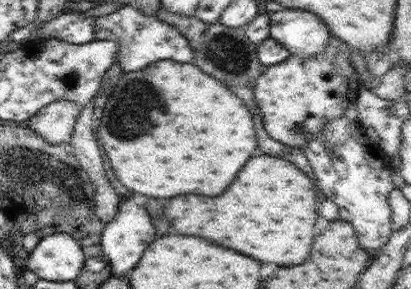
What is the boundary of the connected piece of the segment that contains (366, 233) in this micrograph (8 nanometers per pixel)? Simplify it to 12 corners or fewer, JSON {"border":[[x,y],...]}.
{"border":[[358,120],[302,148],[365,250],[392,231],[386,155]]}

